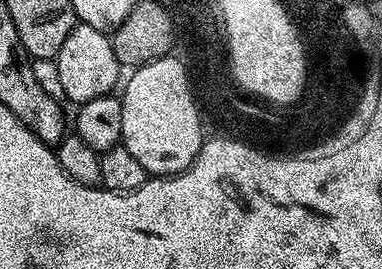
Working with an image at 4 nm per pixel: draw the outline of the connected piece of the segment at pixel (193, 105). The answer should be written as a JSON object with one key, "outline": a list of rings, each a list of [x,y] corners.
{"outline":[[[175,55],[138,66],[122,86],[123,128],[121,143],[141,162],[151,177],[183,173],[197,159],[205,136],[203,118],[196,102],[193,77]]]}

